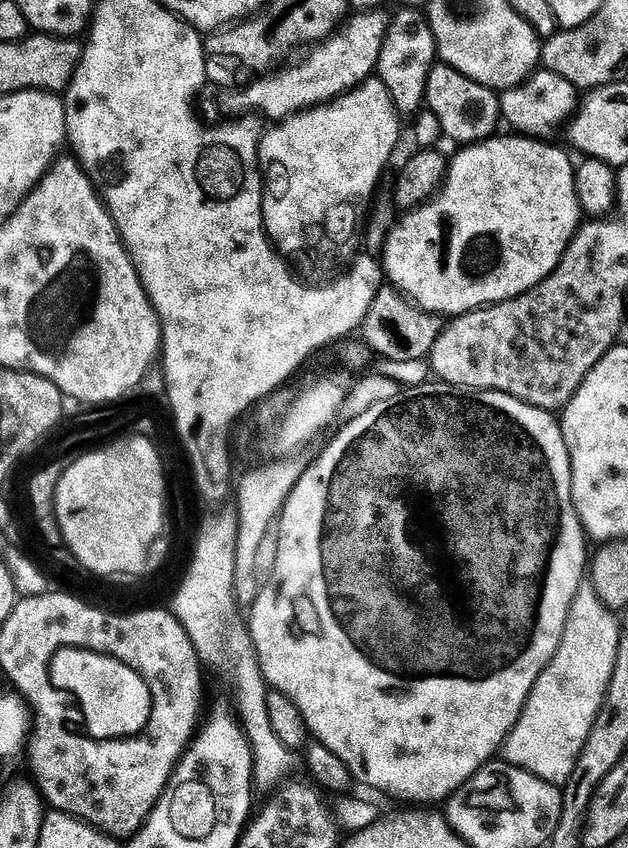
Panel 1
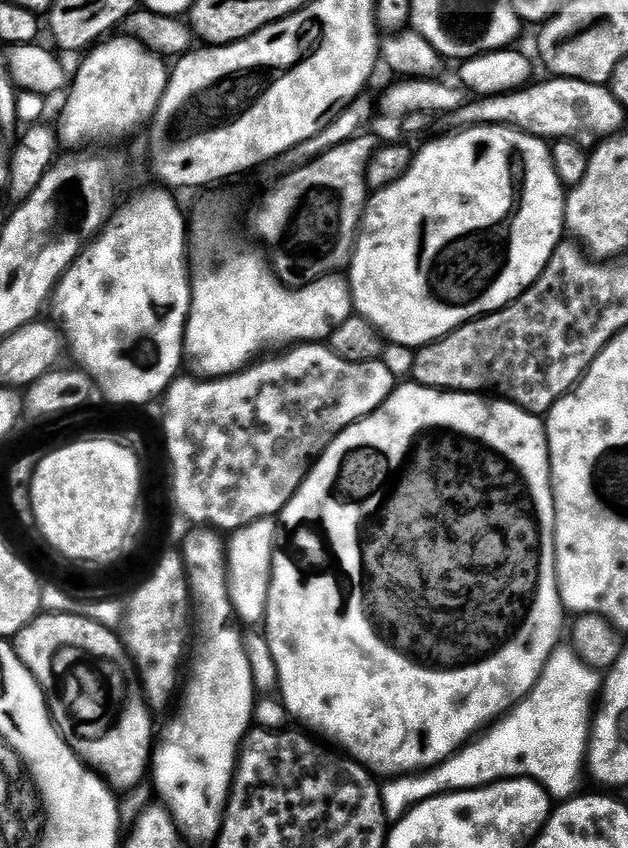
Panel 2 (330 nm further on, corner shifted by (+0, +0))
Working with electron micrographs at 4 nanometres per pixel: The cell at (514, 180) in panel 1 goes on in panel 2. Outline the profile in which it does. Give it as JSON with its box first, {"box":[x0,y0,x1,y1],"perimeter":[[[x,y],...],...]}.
{"box":[350,124,566,350],"perimeter":[[[506,124],[469,126],[455,134],[457,136],[444,136],[441,140],[430,141],[421,152],[417,151],[413,155],[410,170],[406,170],[406,174],[398,178],[398,182],[386,186],[381,192],[369,195],[364,205],[362,227],[356,237],[356,250],[352,253],[350,287],[355,311],[369,320],[381,337],[413,350],[419,350],[425,344],[433,344],[434,341],[449,336],[454,329],[461,328],[463,324],[477,320],[480,316],[489,316],[492,312],[501,312],[507,304],[514,303],[542,274],[554,250],[566,236],[564,227],[566,188],[554,170],[552,153],[545,141],[539,136],[521,132],[519,128],[509,128]]]}

